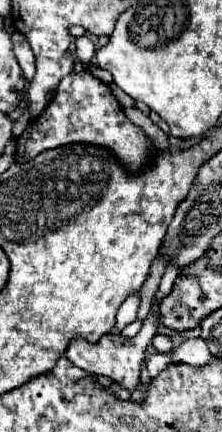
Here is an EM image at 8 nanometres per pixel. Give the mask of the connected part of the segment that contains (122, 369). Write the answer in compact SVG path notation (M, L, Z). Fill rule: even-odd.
M171 261L170 265L165 268L165 273L159 284L158 291L155 294L155 298L153 298L149 316L143 321L143 328L141 328L141 332L135 338L127 340L121 334L107 334L97 344L89 344L83 338L73 338L73 342L69 344L65 356L75 366L79 366L81 370L85 370L87 374L107 376L109 380L117 382L121 388L133 392L137 388L137 384L139 384L139 372L141 372L141 364L143 364L143 358L145 358L145 348L151 344L153 336L157 334L157 326L159 326L159 304L171 292L178 275L179 271L175 267L174 261Z

